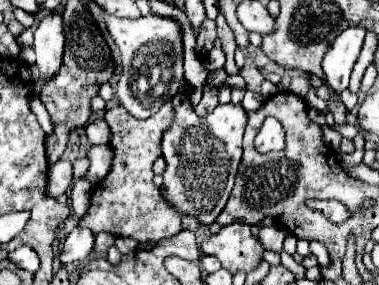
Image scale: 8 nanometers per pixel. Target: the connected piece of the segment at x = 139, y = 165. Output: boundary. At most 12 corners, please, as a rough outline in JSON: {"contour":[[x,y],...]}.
{"contour":[[172,102],[108,108],[114,150],[80,228],[140,244],[182,230],[152,182]]}

